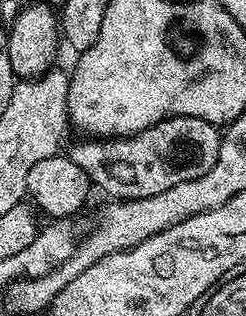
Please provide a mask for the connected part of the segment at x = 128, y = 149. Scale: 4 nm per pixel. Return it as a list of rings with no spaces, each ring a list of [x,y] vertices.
[[[180,115],[179,117],[171,117],[170,119],[164,119],[159,121],[155,125],[151,125],[147,129],[143,129],[139,133],[134,135],[127,135],[124,137],[85,137],[82,143],[77,143],[73,148],[67,151],[69,159],[75,161],[75,165],[79,165],[79,169],[83,169],[87,173],[90,184],[94,188],[102,187],[107,194],[111,195],[114,200],[129,200],[129,199],[146,199],[147,197],[155,197],[155,193],[167,193],[167,189],[175,189],[175,185],[183,185],[187,181],[195,181],[199,177],[203,177],[209,172],[211,167],[215,165],[215,161],[219,161],[219,145],[221,144],[222,132],[218,130],[214,124],[203,121],[199,117],[187,117],[186,115]]]

